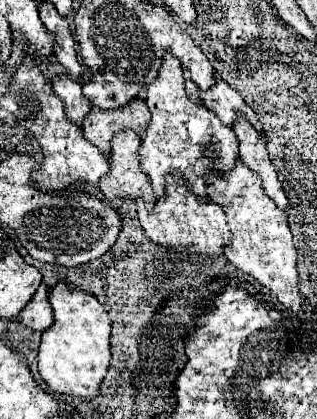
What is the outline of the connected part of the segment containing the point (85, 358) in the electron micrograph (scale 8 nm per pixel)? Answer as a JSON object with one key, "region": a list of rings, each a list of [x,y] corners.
{"region":[[[58,282],[48,292],[54,322],[42,332],[38,372],[52,392],[90,400],[98,394],[102,378],[110,366],[110,322],[86,322],[86,308],[70,308],[70,290],[82,292],[78,288],[70,288],[66,282]]]}

